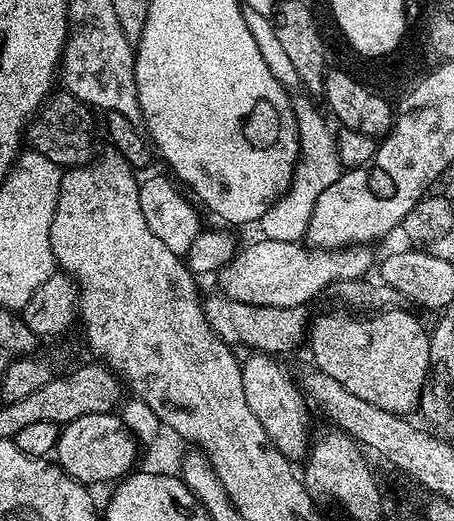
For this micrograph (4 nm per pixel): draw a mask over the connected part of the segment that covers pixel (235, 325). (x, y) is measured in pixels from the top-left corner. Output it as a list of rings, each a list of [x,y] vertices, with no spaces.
[[[215,293],[203,300],[204,316],[210,329],[216,332],[223,343],[232,345],[245,343],[252,347],[253,352],[280,357],[283,351],[288,351],[292,343],[305,338],[306,319],[304,323],[304,307],[255,307],[242,301],[234,301],[223,293]]]

